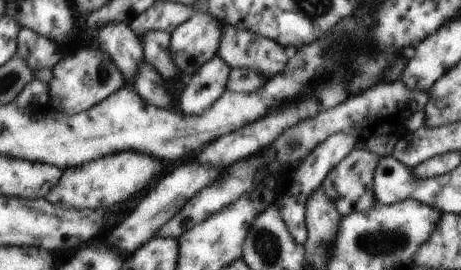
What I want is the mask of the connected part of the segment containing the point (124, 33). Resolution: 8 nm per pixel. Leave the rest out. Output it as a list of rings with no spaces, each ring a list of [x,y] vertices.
[[[109,22],[96,34],[98,47],[119,66],[127,84],[135,84],[139,64],[146,60],[143,44],[127,22]]]

